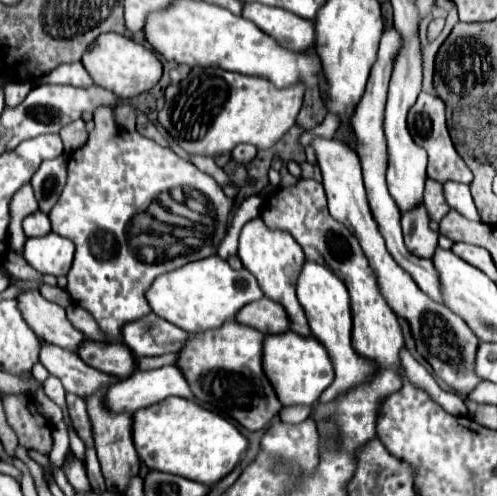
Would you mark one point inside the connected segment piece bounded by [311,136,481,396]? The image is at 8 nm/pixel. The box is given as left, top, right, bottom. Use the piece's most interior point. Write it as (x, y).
(442, 339)

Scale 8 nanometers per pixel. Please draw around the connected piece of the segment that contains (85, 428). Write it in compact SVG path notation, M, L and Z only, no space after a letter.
M67 392L67 406L69 406L69 414L71 414L71 420L73 420L73 426L75 426L77 434L81 436L85 446L93 446L91 422L89 422L89 416L87 416L85 400L81 396L75 396L75 394Z

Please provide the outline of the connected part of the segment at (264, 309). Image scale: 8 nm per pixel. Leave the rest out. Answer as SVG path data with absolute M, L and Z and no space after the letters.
M261 298L255 304L247 304L239 310L237 320L241 324L251 324L263 334L283 334L289 332L289 316L279 302Z

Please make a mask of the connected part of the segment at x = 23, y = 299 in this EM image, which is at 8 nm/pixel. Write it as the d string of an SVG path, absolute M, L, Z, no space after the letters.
M39 290L23 292L17 302L23 318L37 336L77 354L79 346L85 342L85 336L67 320L67 314L61 306L45 300Z

